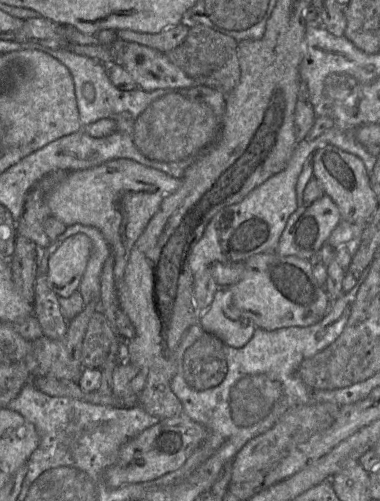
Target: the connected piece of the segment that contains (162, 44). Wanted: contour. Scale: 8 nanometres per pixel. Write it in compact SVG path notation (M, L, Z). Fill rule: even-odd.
M179 23L157 34L121 30L117 31L116 39L137 43L158 50L161 53L167 53L186 39L191 26L187 23Z

